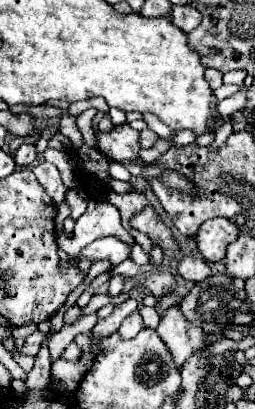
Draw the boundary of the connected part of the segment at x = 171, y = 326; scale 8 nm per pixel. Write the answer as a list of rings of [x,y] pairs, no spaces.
[[[170,307],[162,315],[156,331],[162,337],[162,341],[166,343],[168,351],[172,353],[176,367],[182,367],[188,361],[188,357],[192,357],[192,353],[196,349],[200,349],[202,343],[208,341],[204,337],[204,331],[200,327],[188,323],[178,307]]]

